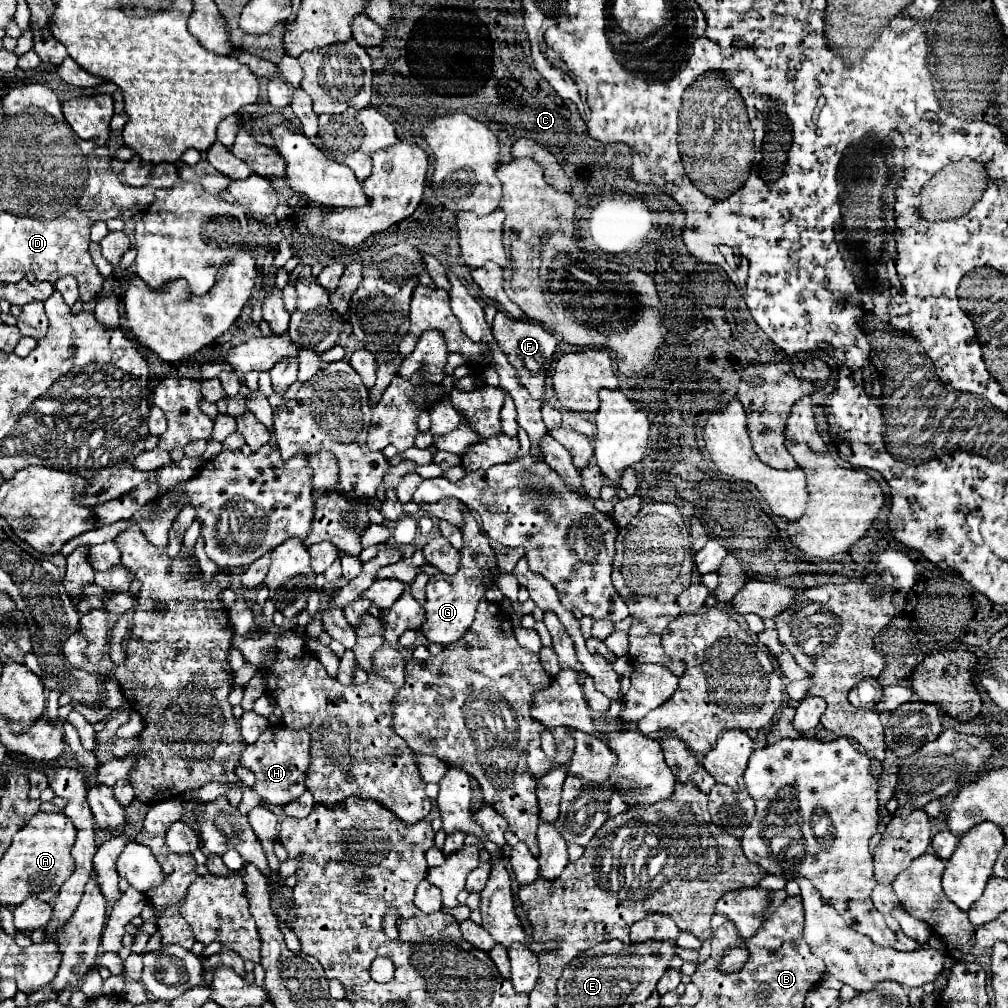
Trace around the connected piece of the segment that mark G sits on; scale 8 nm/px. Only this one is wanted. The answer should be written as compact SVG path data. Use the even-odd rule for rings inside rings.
M466 513L464 517L464 525L462 525L462 537L464 537L464 547L462 547L462 561L460 561L460 569L456 575L436 575L432 577L432 581L426 585L426 621L422 625L422 633L434 641L434 643L442 643L442 645L450 645L452 641L458 641L460 637L464 637L464 633L470 629L472 621L474 621L474 611L478 607L478 603L486 597L486 591L496 585L496 577L500 573L498 567L498 559L496 559L496 551L490 547L488 537L482 533L482 529L478 527L476 519Z

